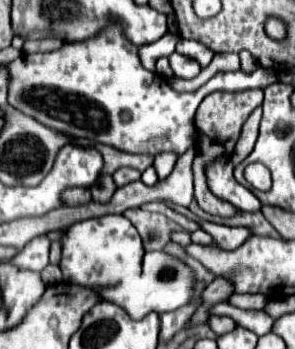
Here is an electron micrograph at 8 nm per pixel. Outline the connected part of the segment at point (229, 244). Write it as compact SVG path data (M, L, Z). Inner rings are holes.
M197 215L191 217L195 223L201 225L201 229L205 229L207 233L213 235L215 243L219 249L225 249L225 251L233 251L237 249L237 245L241 245L241 241L245 241L245 237L249 237L249 229L245 227L227 227L227 225L217 225L217 223L209 223L209 221L203 221L199 219Z

